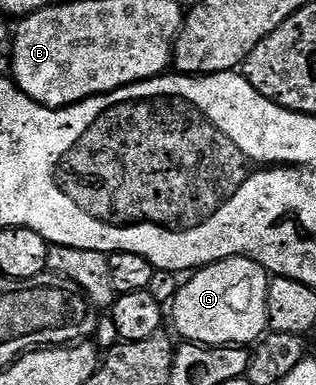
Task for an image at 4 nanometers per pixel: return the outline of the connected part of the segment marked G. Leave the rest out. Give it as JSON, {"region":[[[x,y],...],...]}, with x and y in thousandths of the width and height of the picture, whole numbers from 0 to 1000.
{"region":[[[731,665],[687,686],[611,704],[595,727],[557,758],[538,800],[538,842],[582,870],[598,894],[642,894],[661,904],[712,899],[797,899],[851,860],[848,847],[848,730],[854,712],[816,681],[775,665]]]}

